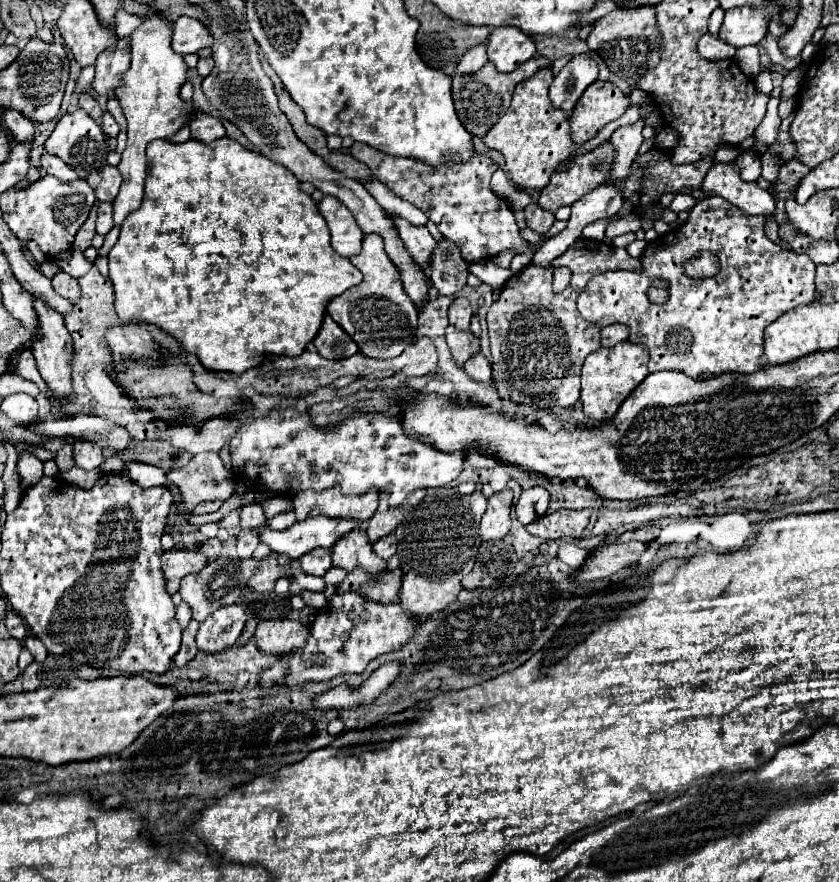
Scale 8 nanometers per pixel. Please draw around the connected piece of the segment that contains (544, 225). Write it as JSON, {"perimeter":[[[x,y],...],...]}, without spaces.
{"perimeter":[[[529,203],[523,211],[525,211],[527,227],[531,227],[535,233],[541,233],[541,235],[547,233],[549,227],[553,225],[553,221],[555,221],[555,215],[553,215],[553,213],[541,209],[541,207],[535,205],[535,203]]]}

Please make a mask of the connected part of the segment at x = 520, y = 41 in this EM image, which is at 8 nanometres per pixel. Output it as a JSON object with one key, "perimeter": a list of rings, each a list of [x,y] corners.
{"perimeter":[[[513,27],[493,29],[487,47],[489,47],[489,61],[497,67],[497,71],[503,73],[517,69],[537,51],[533,39],[521,33],[521,29],[513,29]]]}

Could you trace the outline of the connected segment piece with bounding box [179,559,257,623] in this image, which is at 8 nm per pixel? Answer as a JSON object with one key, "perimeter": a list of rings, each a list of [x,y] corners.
{"perimeter":[[[213,561],[209,563],[201,573],[197,575],[187,575],[183,581],[181,581],[181,589],[179,589],[179,595],[183,597],[183,601],[191,607],[191,613],[193,613],[193,619],[195,621],[205,621],[205,617],[213,611],[217,611],[219,607],[227,605],[227,603],[237,603],[239,595],[241,595],[241,589],[247,587],[247,579],[249,575],[253,573],[257,563],[253,561]]]}

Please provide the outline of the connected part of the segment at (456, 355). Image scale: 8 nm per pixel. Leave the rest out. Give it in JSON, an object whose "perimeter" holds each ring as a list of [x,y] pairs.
{"perimeter":[[[449,325],[445,337],[447,337],[447,343],[451,347],[451,353],[453,353],[453,359],[457,361],[457,365],[465,365],[465,361],[479,351],[479,337],[473,335],[469,329],[459,331]]]}

